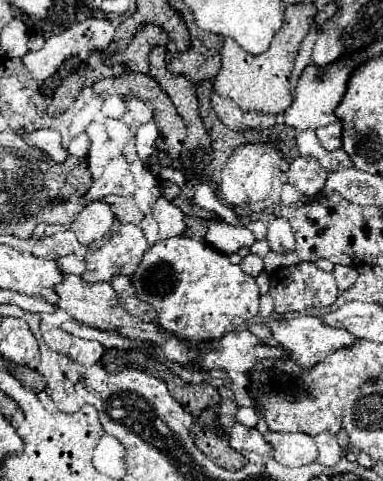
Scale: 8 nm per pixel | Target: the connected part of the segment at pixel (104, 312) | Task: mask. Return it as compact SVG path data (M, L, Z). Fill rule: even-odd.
M66 274L62 284L58 284L56 292L60 296L56 306L66 310L74 320L78 320L86 326L94 326L94 328L100 328L100 330L110 330L110 332L122 334L126 338L134 338L134 340L142 340L142 342L158 340L158 332L154 332L154 328L150 328L150 324L138 324L138 320L134 320L134 316L130 316L130 312L122 312L122 308L114 308L114 306L108 304L110 298L116 296L116 290L108 282L88 284L80 276Z

